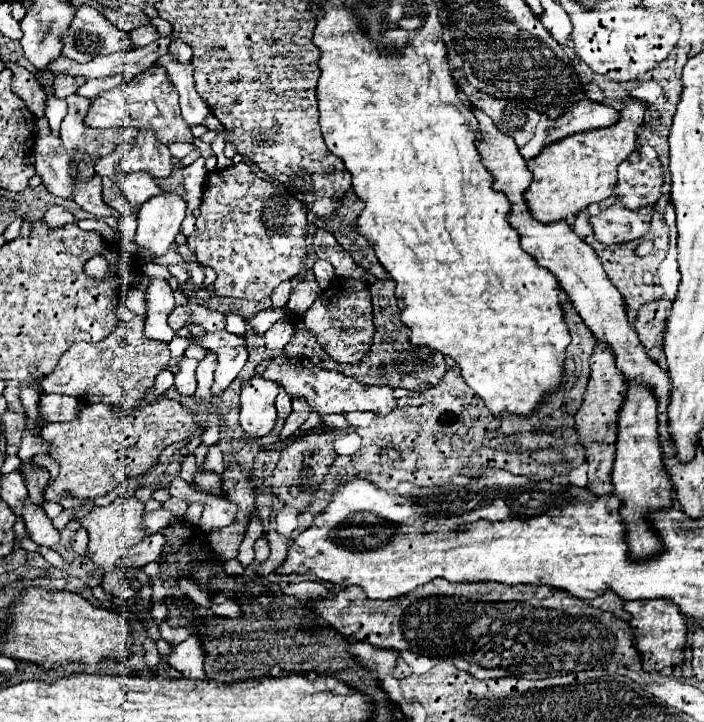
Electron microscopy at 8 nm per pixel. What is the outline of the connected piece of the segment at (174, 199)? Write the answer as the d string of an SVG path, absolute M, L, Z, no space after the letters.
M164 190L162 194L146 200L138 212L136 246L152 250L154 256L162 256L180 232L180 224L186 214L186 202L180 194Z

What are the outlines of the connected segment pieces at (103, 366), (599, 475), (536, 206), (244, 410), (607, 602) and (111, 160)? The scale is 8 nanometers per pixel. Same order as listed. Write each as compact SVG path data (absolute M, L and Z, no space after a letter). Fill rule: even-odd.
M124 304L118 306L118 318L118 328L102 342L76 342L68 352L62 354L54 372L40 382L44 394L66 394L84 404L104 402L110 406L136 406L146 398L156 374L168 364L170 352L164 342L148 340L142 334L144 318L130 312Z
M596 344L596 350L590 358L592 376L584 394L584 404L576 414L576 430L586 448L588 460L588 490L602 496L614 490L610 482L610 472L614 464L614 444L618 438L618 412L624 402L624 376L614 366L614 354L606 344Z
M624 98L620 108L620 118L616 124L600 130L588 130L562 138L542 150L540 156L528 160L528 170L534 180L528 188L526 202L536 220L548 224L566 218L568 214L582 212L592 202L602 202L614 194L616 186L616 168L634 152L636 148L636 130L644 122L646 102L638 98Z
M252 376L242 382L240 390L240 426L252 436L266 436L276 424L276 396L280 384Z
M606 592L604 596L600 598L594 598L590 600L592 606L604 610L604 612L610 612L612 616L616 616L618 620L624 620L624 622L630 622L630 614L626 610L622 610L622 600L614 594L614 592Z
M124 142L116 147L116 150L111 154L99 158L97 161L97 165L95 162L95 171L100 176L108 176L110 177L111 174L114 175L114 164L118 161L120 157L124 155L124 153L128 152L132 148L132 144L128 142ZM104 158L104 159L103 159ZM99 168L99 172L98 172Z

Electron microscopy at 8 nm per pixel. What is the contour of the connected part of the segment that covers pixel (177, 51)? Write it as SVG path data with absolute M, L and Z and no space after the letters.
M172 38L172 42L170 42L170 52L172 52L182 64L188 64L188 62L192 60L192 50L190 50L190 46L184 44L184 42L180 42L180 40L176 40L176 38Z

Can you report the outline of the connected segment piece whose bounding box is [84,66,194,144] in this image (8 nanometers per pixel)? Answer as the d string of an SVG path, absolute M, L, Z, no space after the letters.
M152 66L150 70L134 76L132 80L122 82L120 86L100 94L90 104L84 124L90 128L122 128L122 126L148 128L148 130L154 130L156 138L164 144L194 142L194 136L190 134L188 124L180 116L178 92L168 80L168 74L162 66Z

